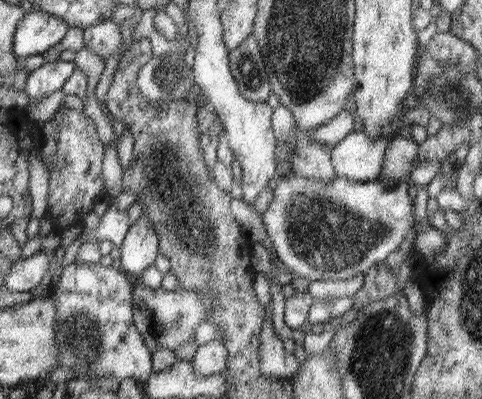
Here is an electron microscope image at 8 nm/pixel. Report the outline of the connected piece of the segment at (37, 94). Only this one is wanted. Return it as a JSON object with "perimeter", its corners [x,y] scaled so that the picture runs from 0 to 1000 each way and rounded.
{"perimeter":[[[154,153],[95,155],[58,188],[50,231],[62,253],[77,253],[104,241],[131,221],[137,201],[154,183]]]}

